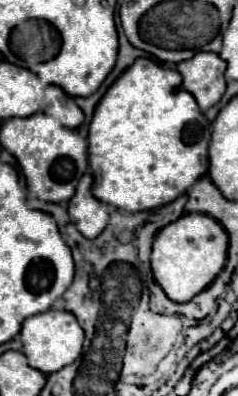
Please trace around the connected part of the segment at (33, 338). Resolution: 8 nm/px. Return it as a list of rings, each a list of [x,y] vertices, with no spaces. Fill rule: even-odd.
[[[47,310],[41,314],[29,316],[23,322],[23,330],[21,330],[23,352],[25,352],[31,368],[41,370],[43,374],[57,372],[61,368],[69,366],[71,362],[75,362],[75,358],[83,350],[83,340],[85,340],[85,332],[81,330],[77,318],[65,310]]]

